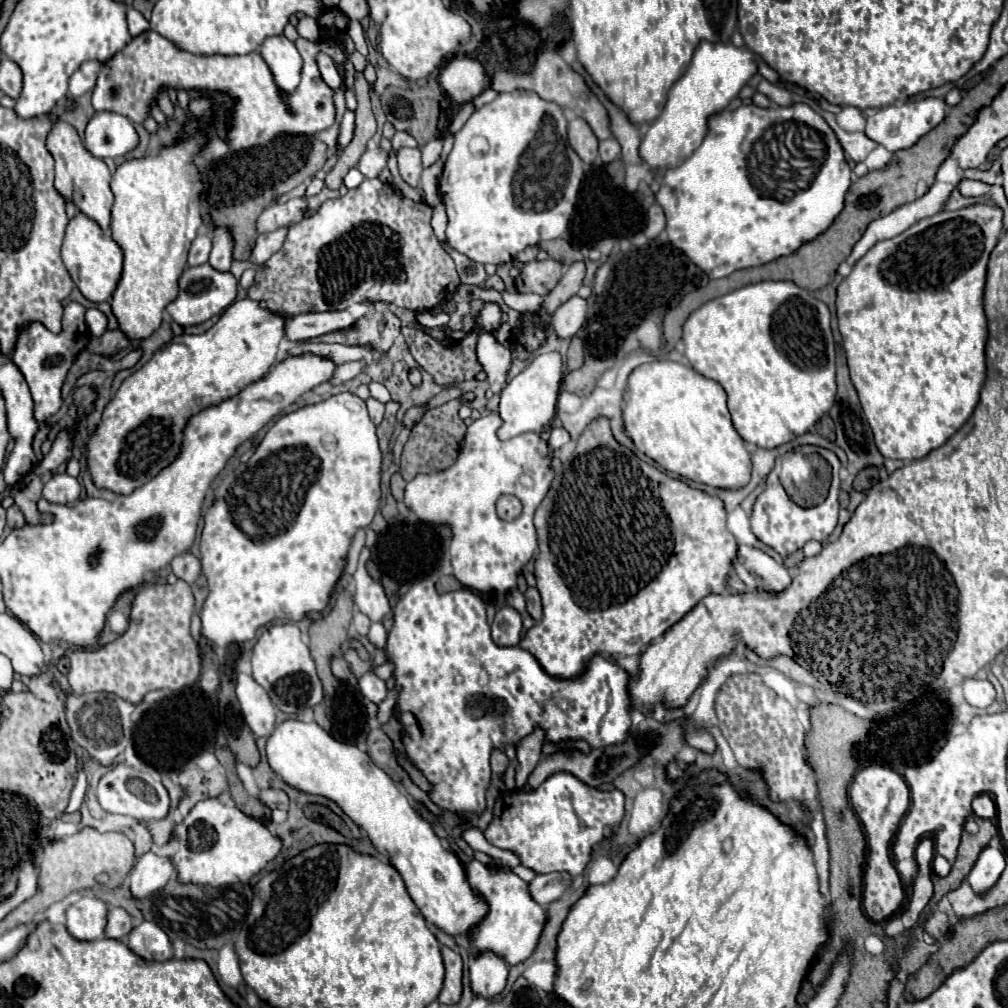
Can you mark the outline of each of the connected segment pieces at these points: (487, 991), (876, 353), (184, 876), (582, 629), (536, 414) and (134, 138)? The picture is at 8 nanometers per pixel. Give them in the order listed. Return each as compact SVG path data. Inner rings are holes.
M482 953L470 963L470 979L472 979L472 993L476 997L492 999L498 993L502 993L508 977L508 965L492 955Z
M978 203L968 209L960 211L942 211L932 217L926 217L918 223L914 223L910 229L900 233L894 239L876 243L852 269L852 273L842 279L836 293L836 315L838 318L838 329L844 341L844 351L848 359L850 379L852 385L858 391L862 411L872 427L876 447L880 453L888 459L902 459L902 461L914 461L926 457L930 451L938 449L942 443L946 443L972 415L982 383L986 379L986 365L984 365L984 345L986 345L986 317L982 307L982 293L984 293L984 281L986 281L986 263L990 257L990 251L994 249L998 237L1002 235L1002 211L988 203Z
M218 799L200 801L196 807L188 813L184 819L182 829L182 841L178 841L174 855L170 855L170 861L176 869L176 879L182 885L194 883L194 885L210 885L210 887L222 887L230 883L246 883L250 881L260 869L264 869L278 853L280 853L280 839L276 839L260 821L244 815L236 807L228 807L220 803Z
M606 417L594 419L584 429L584 433L580 435L580 439L576 443L576 449L572 451L572 455L564 463L560 485L552 485L548 497L544 497L544 501L540 503L540 507L534 515L534 525L536 525L538 543L540 543L540 553L536 557L534 575L536 575L536 583L538 583L536 587L542 595L544 615L532 629L528 629L526 637L520 641L520 647L530 651L536 657L536 661L542 665L542 669L556 679L580 677L586 671L586 667L594 655L606 653L614 661L638 655L648 643L662 637L664 631L668 631L676 621L680 621L702 597L706 597L710 593L724 593L726 591L726 575L732 571L732 559L734 559L736 547L738 547L734 535L726 529L726 511L724 511L724 503L720 499L710 497L698 489L692 489L684 481L668 477L666 473L662 473L654 465L638 459L630 449L626 449L624 445L620 445L614 439L612 429L610 429L610 421Z
M540 353L538 357L532 359L532 363L516 375L502 391L500 399L500 417L504 419L504 425L498 431L500 439L510 439L514 435L526 433L526 431L542 431L546 423L552 421L554 417L554 407L560 391L560 381L564 377L562 371L562 357L560 353Z
M96 111L84 131L84 147L98 159L124 157L140 143L132 121L114 111Z

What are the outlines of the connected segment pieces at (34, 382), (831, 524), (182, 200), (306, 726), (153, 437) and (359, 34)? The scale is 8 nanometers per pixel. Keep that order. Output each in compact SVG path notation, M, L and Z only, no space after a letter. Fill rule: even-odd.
M68 303L64 307L64 317L62 317L62 331L58 335L50 333L44 325L40 323L32 323L32 327L26 327L16 341L16 349L12 353L12 361L18 367L18 371L24 375L32 399L34 399L34 417L38 423L46 421L48 417L52 417L60 405L62 405L62 397L60 397L60 389L62 383L66 379L68 369L72 367L76 355L86 347L88 339L90 339L90 331L86 327L84 321L84 307L78 303Z
M802 445L799 446L798 451L802 454L808 455L811 452L817 451L830 463L832 467L832 481L830 485L830 493L826 497L824 503L816 505L816 507L800 507L796 505L784 491L784 487L780 485L776 473L772 471L768 475L768 481L766 481L766 489L764 493L756 499L754 503L754 511L752 511L752 517L750 517L750 525L752 525L752 531L754 535L766 543L768 547L772 547L774 551L778 551L782 557L798 551L804 547L806 541L824 541L836 527L838 523L838 491L840 491L840 479L838 479L838 471L840 471L840 461L838 457L830 450L816 447L813 445Z
M194 133L156 157L124 161L112 177L112 237L124 251L124 271L110 305L118 329L130 341L148 339L160 327L166 305L178 295L178 279L186 269L190 243L202 227L198 199L202 183L192 159L204 141L204 135Z
M286 719L266 739L266 757L268 757L270 767L284 779L284 783L288 783L290 787L294 787L302 793L322 795L322 797L334 801L360 829L366 831L368 839L372 841L374 849L382 855L382 859L386 859L386 861L390 859L388 863L392 867L396 867L396 871L400 873L400 877L406 885L408 895L412 897L412 901L416 903L416 907L420 909L420 913L424 915L426 921L434 923L448 935L464 937L480 919L484 919L486 903L472 893L460 859L450 849L442 847L434 829L430 827L428 821L424 821L414 811L410 799L406 795L402 795L398 791L398 787L394 785L394 781L380 767L376 767L372 763L372 759L364 751L360 751L356 745L336 741L322 727L318 727L316 721L304 723L298 719Z
M246 297L230 305L212 329L200 335L174 337L170 343L160 347L146 365L124 379L112 401L104 407L102 419L86 443L86 463L94 485L116 495L130 495L134 489L154 479L164 467L172 465L180 455L184 429L190 417L230 397L236 397L248 385L262 379L276 363L278 343L284 337L284 321L286 317L268 311Z
M350 20L346 32L353 40L355 49L364 56L368 56L369 54L368 46L366 43L365 36L363 35L364 30L361 27L360 22L356 20Z

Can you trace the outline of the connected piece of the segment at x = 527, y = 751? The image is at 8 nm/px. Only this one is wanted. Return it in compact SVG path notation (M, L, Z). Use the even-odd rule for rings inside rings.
M534 729L532 735L528 735L526 739L522 739L522 743L516 747L518 751L518 763L516 763L516 791L520 791L530 773L536 769L536 765L540 763L540 749L542 749L542 741L544 741L544 731Z

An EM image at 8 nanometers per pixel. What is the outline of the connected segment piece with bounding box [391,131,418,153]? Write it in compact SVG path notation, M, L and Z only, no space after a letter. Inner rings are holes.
M397 131L391 140L392 149L397 153L401 147L418 147L418 143L406 132Z

